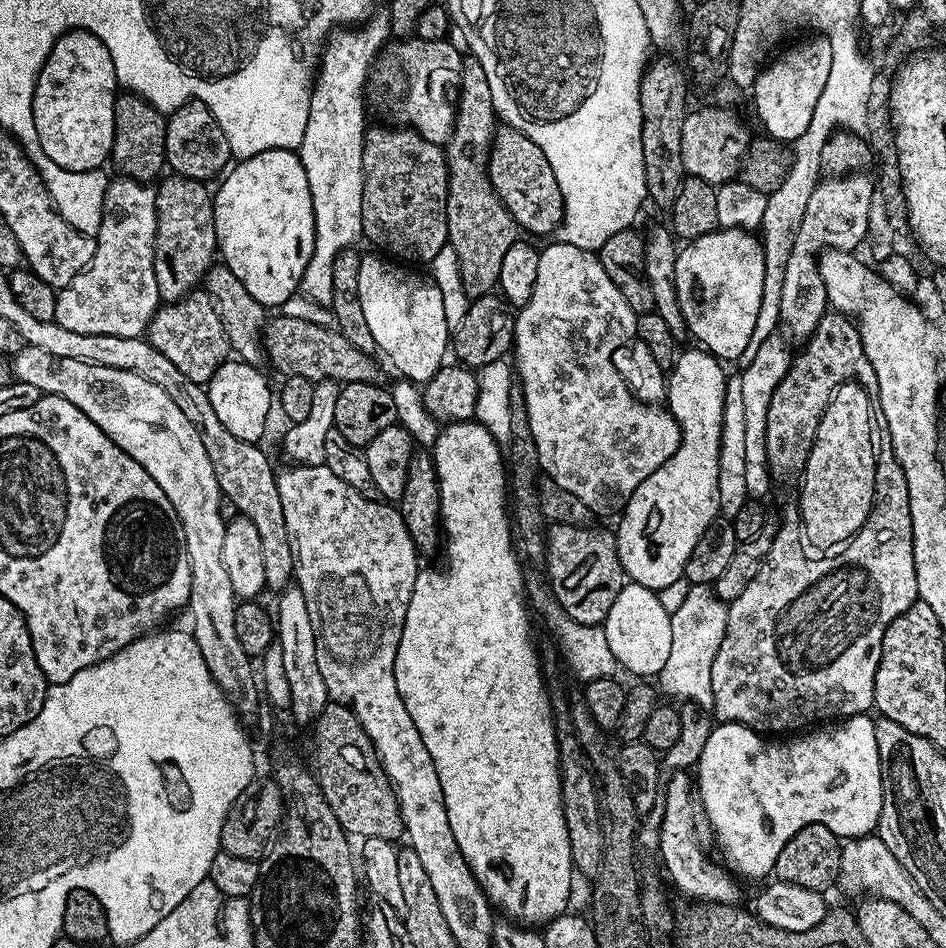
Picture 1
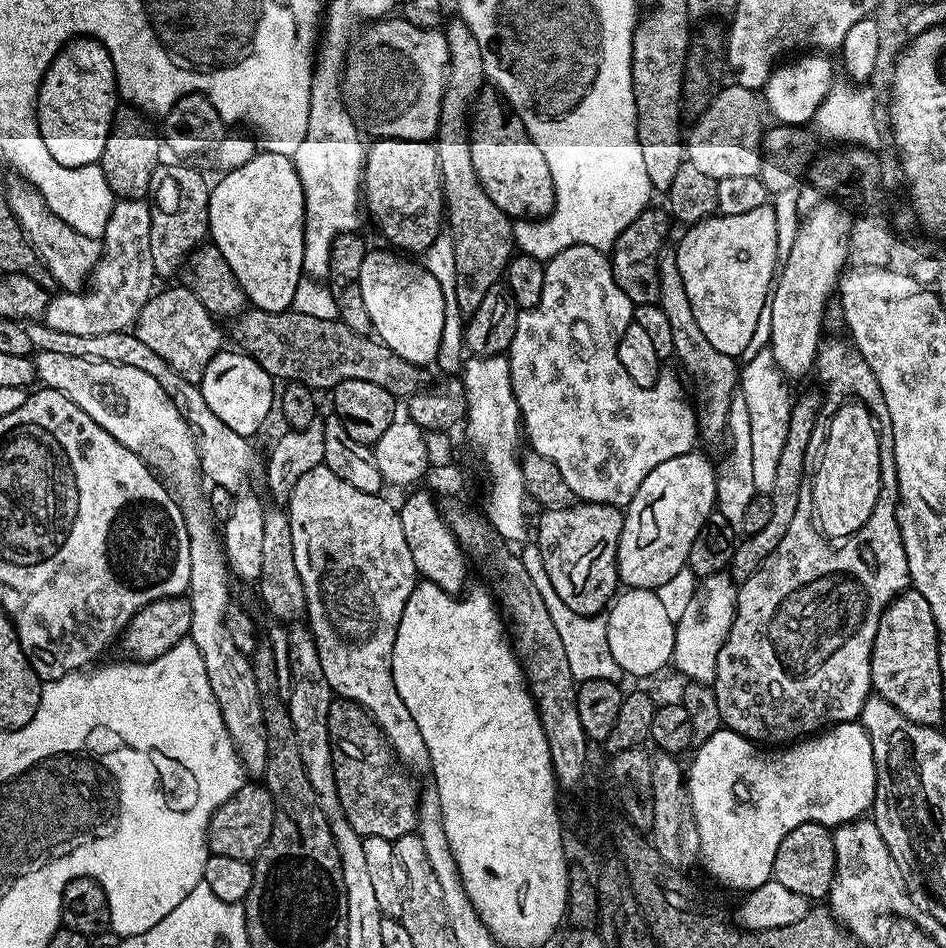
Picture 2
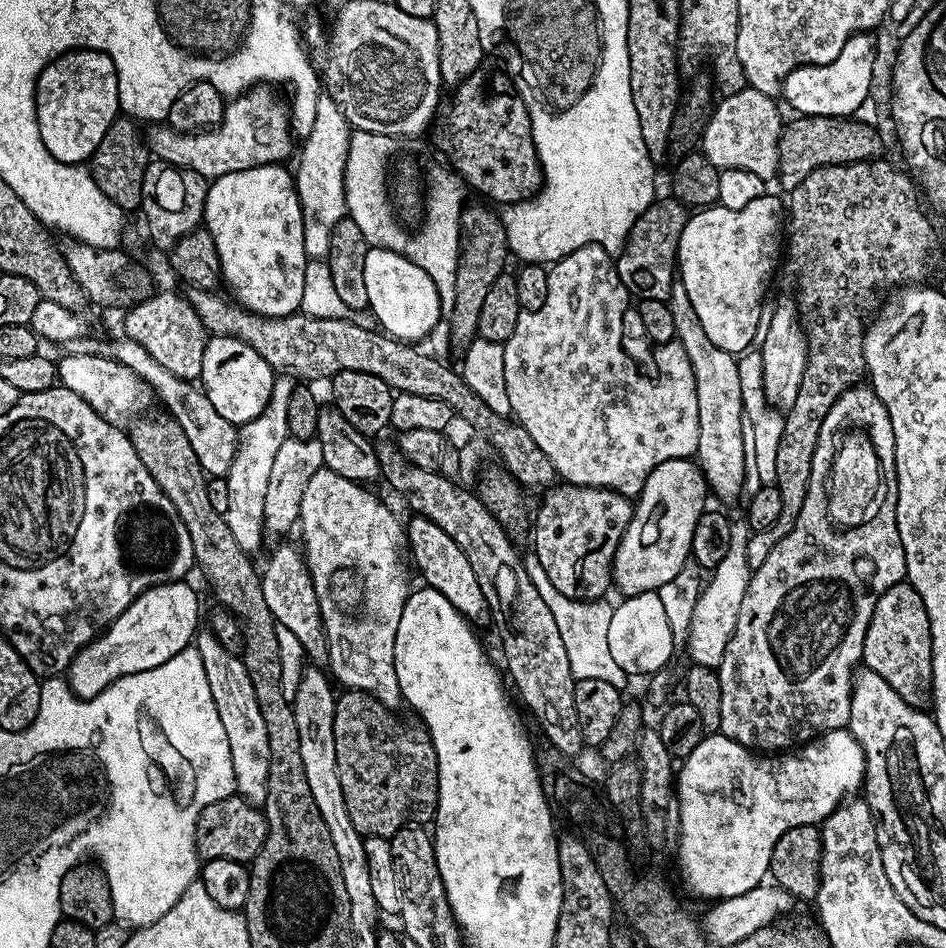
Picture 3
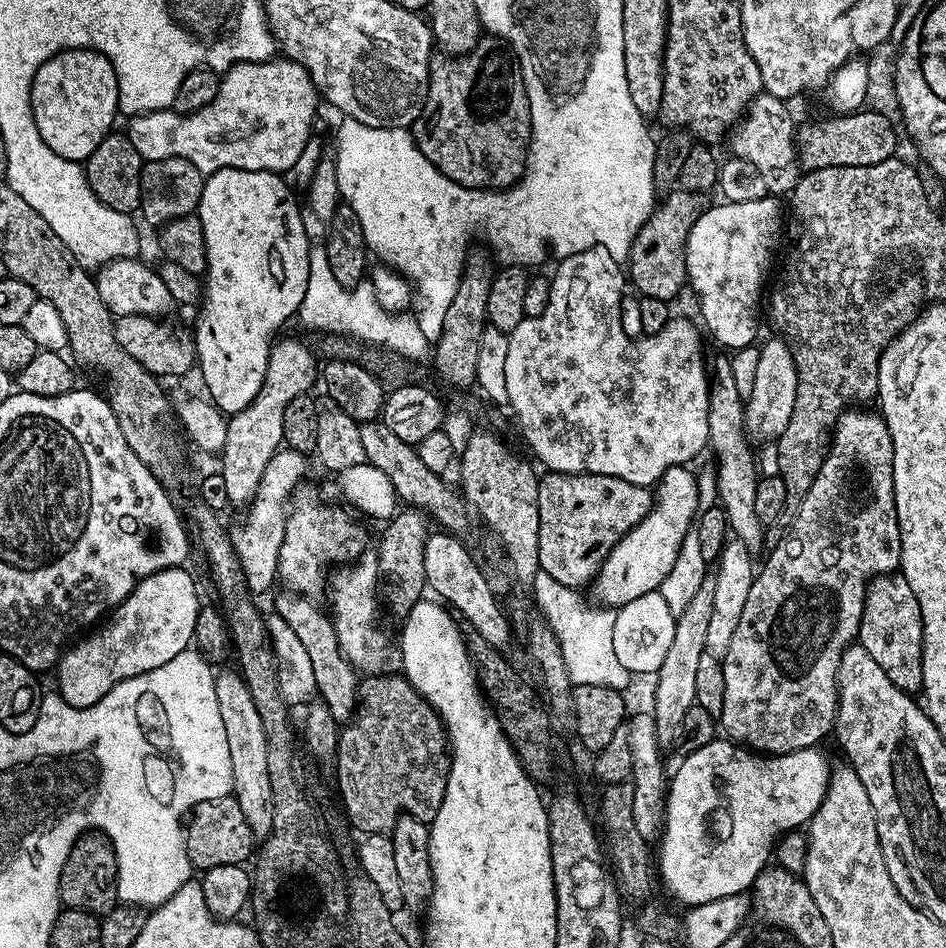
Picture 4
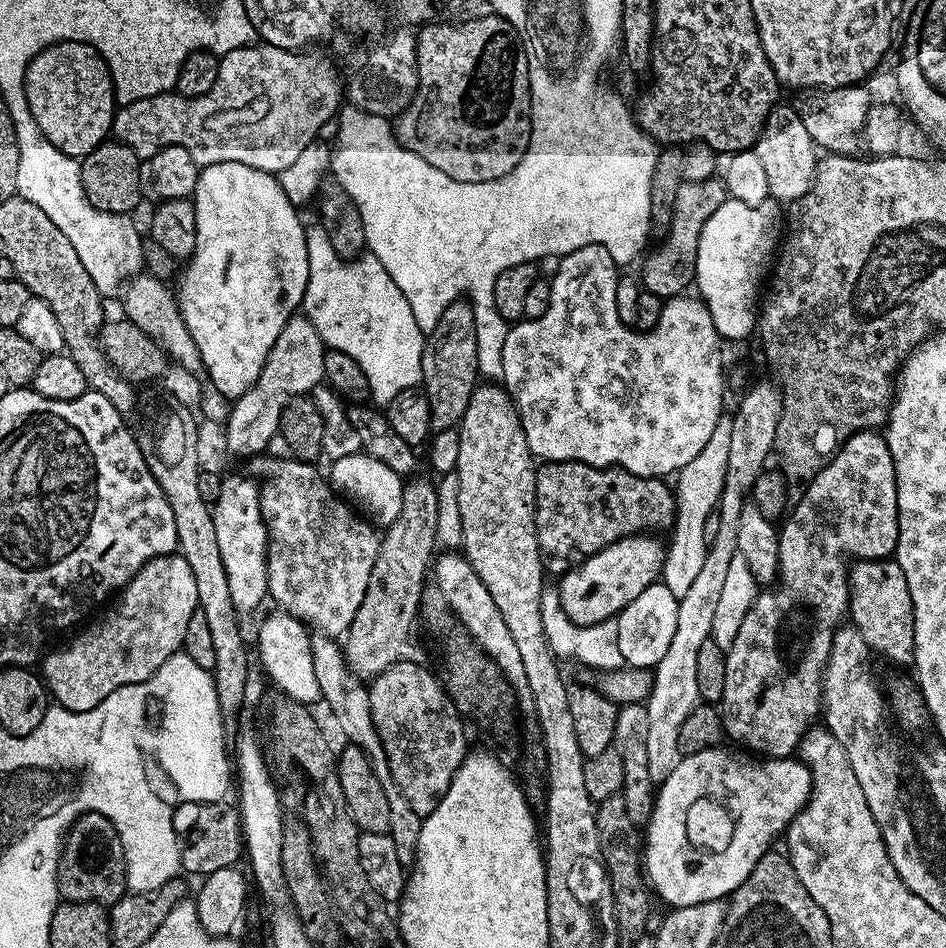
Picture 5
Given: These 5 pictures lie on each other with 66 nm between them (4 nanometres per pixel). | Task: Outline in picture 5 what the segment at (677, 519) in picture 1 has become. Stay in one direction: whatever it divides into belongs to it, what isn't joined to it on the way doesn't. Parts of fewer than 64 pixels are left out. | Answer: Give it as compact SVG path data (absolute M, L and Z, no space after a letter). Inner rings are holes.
M648 534L627 536L593 556L585 556L559 577L558 591L566 614L576 624L597 624L620 615L642 590L657 583L664 565L665 545Z

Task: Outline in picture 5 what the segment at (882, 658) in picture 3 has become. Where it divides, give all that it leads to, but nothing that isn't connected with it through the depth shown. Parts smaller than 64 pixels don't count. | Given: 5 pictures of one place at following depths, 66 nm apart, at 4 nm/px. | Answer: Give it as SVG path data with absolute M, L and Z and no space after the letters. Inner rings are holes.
M895 558L883 560L858 560L848 568L850 581L850 620L862 634L873 653L885 656L888 660L897 660L900 664L913 663L914 650L914 618L910 602L910 586L906 586L906 574L902 574L902 566L898 566Z

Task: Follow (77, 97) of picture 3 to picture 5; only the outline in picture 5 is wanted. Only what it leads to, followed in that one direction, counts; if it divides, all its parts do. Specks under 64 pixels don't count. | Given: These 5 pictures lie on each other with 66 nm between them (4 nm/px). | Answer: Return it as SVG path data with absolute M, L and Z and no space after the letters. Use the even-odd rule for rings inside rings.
M67 40L39 52L26 70L24 89L38 130L42 130L62 154L83 158L109 139L118 101L108 67L88 44Z

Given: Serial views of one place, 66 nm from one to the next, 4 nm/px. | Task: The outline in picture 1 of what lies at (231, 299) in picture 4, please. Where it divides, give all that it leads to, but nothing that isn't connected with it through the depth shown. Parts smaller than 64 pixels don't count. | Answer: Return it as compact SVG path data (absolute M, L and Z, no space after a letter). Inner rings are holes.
M291 148L266 150L240 160L237 165L219 181L220 189L215 189L212 197L218 256L227 268L234 270L234 278L254 294L259 304L283 306L290 297L297 295L306 262L310 262L310 254L314 254L314 206L310 202L310 182L306 182L306 170L299 155ZM229 358L210 377L206 385L206 391L210 398L210 406L214 406L214 414L218 414L218 422L234 434L234 438L242 438L242 442L255 444L263 441L264 431L268 428L268 415L274 412L274 388L268 385L266 377L260 373L261 369L255 364L246 364L239 358Z

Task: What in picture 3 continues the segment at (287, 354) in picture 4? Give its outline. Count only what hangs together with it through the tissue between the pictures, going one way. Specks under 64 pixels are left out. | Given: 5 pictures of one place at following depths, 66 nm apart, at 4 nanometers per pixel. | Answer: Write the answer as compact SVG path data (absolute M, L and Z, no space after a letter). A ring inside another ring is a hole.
M280 374L273 379L272 396L262 414L258 414L258 418L246 422L239 429L234 462L230 462L226 477L230 490L230 506L222 515L230 526L230 534L234 534L234 542L238 542L238 546L249 554L256 554L260 548L260 538L265 535L266 486L270 486L270 470L274 470L274 458L278 455L278 449L282 447L282 442L290 439L286 426L286 409L293 387L293 377Z

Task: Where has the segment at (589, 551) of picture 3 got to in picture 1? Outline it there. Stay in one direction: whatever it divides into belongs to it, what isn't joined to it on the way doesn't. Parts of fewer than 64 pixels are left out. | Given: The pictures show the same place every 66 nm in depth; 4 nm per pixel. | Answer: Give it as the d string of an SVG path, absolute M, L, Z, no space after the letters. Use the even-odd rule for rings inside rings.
M553 524L548 529L548 545L544 555L546 580L550 585L550 591L562 606L568 619L583 624L603 625L607 621L610 610L616 606L618 594L624 591L626 577L624 567L620 565L616 538L611 531L603 532L597 526L585 526L583 524Z

